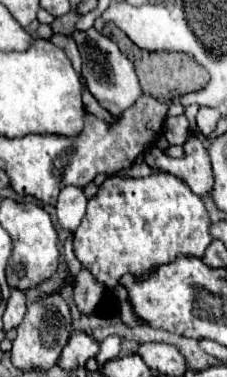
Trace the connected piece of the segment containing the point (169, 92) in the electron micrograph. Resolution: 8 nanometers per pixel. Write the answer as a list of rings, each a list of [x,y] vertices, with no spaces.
[[[107,23],[103,27],[103,33],[113,39],[113,43],[117,43],[117,47],[135,63],[135,73],[141,81],[141,89],[145,95],[151,95],[155,99],[167,101],[173,99],[177,95],[183,93],[191,93],[191,91],[199,91],[201,87],[205,87],[205,83],[209,81],[209,73],[205,67],[201,67],[191,55],[187,53],[169,53],[169,51],[145,51],[141,47],[137,47],[115,23]]]

